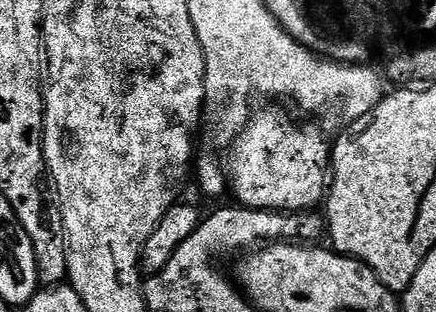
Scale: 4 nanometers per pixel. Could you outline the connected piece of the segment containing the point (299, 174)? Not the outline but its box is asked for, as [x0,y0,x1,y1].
[228,109,332,211]

